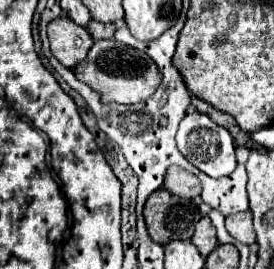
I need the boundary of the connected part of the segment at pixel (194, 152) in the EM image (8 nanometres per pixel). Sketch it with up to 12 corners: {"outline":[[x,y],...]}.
{"outline":[[205,113],[177,131],[183,157],[209,177],[229,175],[235,143]]}

